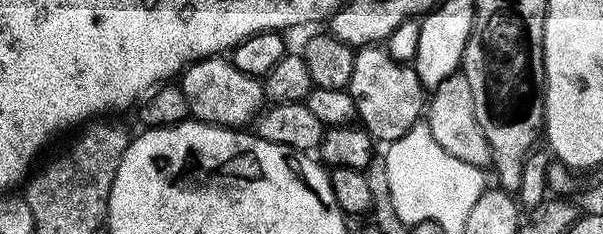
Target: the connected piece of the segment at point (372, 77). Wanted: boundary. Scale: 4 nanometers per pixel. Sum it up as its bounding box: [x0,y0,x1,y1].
[347,46,426,145]

